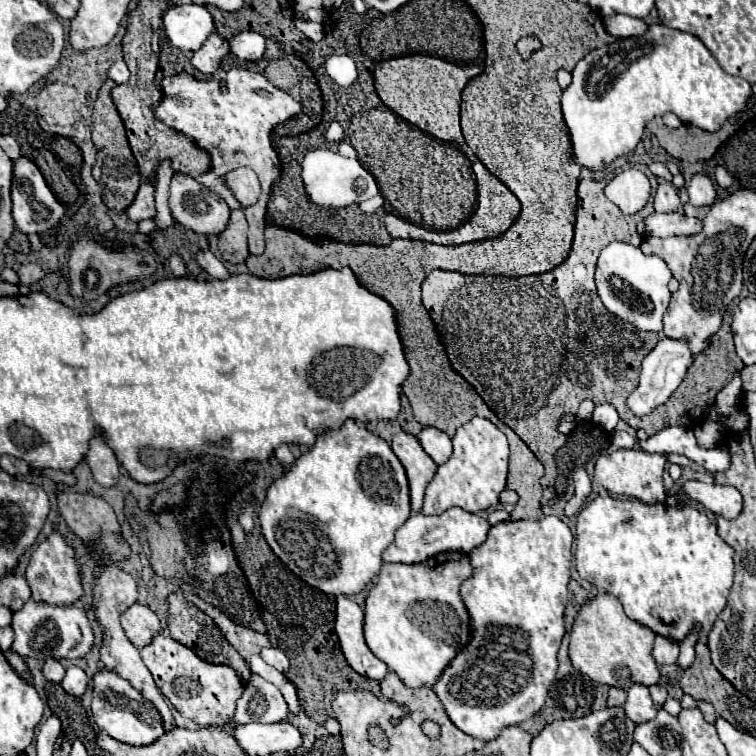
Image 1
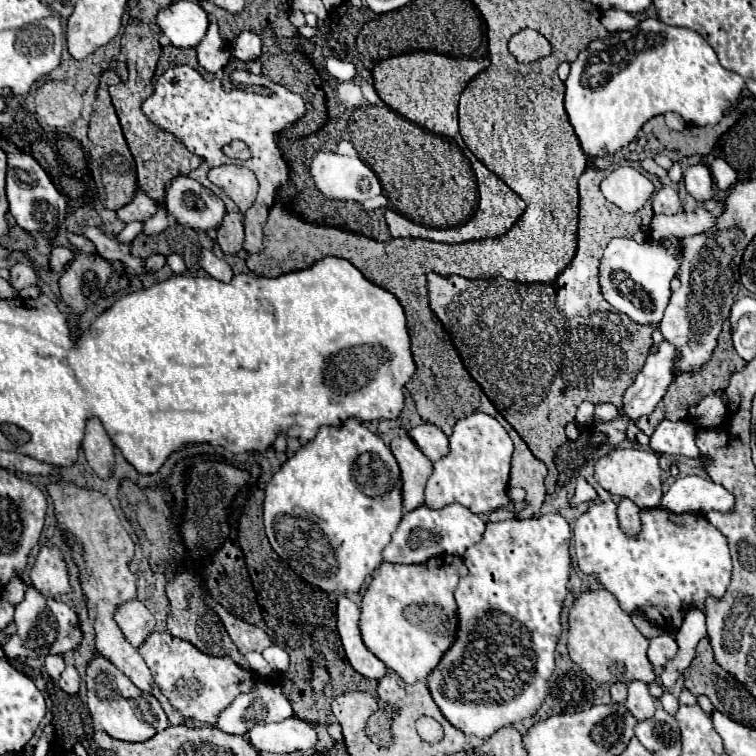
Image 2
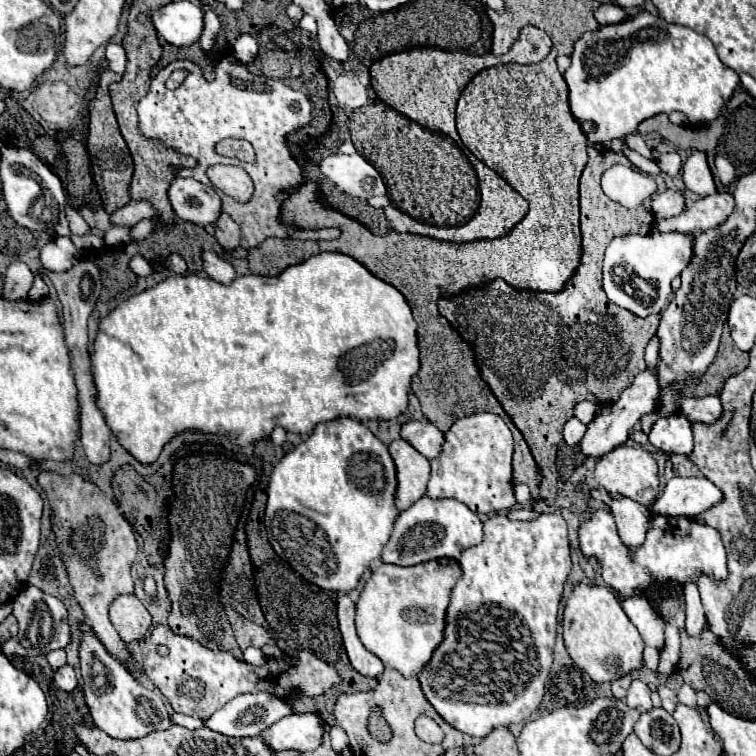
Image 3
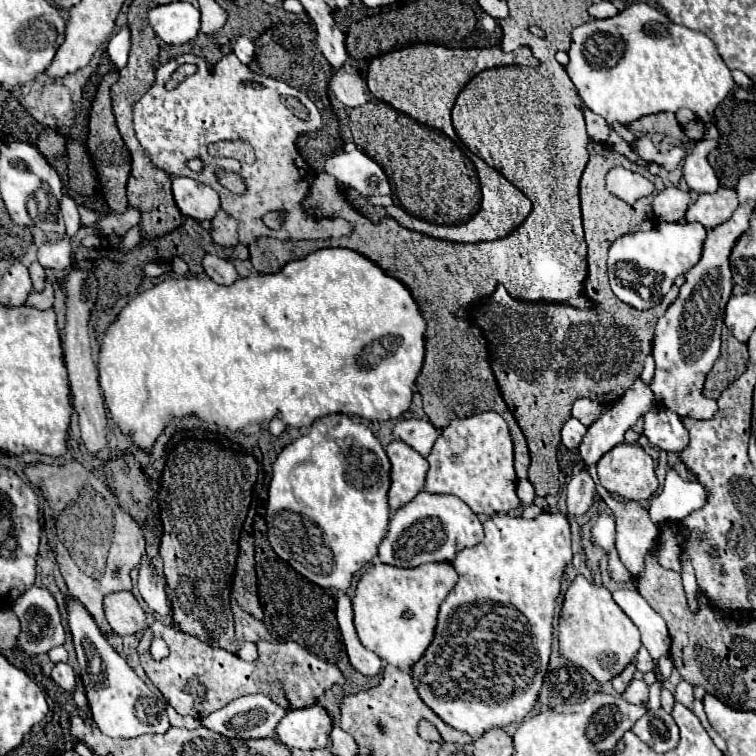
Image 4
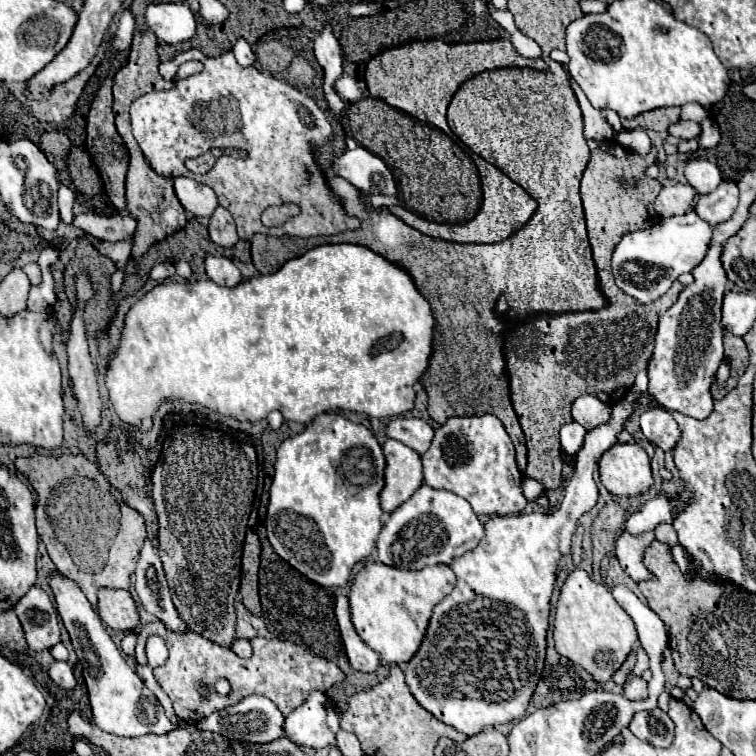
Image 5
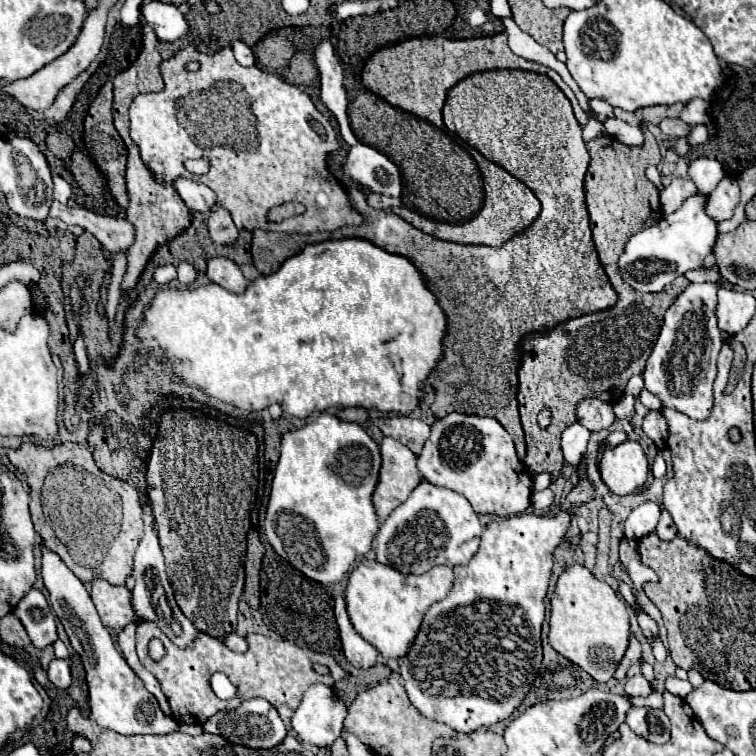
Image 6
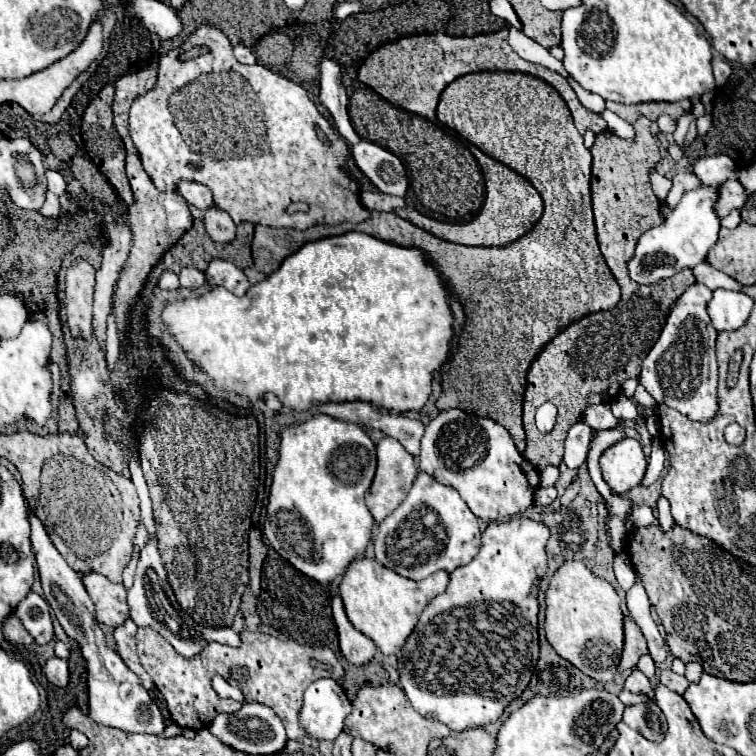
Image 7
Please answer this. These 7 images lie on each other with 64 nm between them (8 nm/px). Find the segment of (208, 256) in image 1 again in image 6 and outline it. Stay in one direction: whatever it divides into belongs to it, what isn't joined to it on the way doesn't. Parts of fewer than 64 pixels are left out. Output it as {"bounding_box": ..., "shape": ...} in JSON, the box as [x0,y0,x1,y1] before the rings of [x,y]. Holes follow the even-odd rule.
{"bounding_box":[206,258,248,294],"shape":[[[210,258],[208,268],[206,268],[206,276],[214,284],[220,284],[222,288],[226,288],[234,294],[242,294],[248,286],[248,280],[244,278],[242,270],[228,258]]]}

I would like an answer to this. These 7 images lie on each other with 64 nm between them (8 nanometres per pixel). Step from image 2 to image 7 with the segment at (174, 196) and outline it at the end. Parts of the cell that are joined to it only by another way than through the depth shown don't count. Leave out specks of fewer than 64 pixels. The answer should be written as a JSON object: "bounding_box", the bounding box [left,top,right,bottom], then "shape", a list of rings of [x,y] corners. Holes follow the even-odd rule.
{"bounding_box":[178,182,212,210],"shape":[[[180,182],[178,190],[188,200],[188,204],[192,204],[192,206],[196,206],[200,210],[206,210],[206,208],[212,206],[212,192],[204,184],[198,184],[198,182]]]}

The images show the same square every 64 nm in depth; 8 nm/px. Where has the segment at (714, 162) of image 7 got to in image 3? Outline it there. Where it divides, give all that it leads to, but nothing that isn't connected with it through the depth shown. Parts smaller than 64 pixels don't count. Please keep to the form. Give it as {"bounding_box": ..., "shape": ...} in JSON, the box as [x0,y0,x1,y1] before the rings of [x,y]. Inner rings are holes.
{"bounding_box":[682,150,716,196],"shape":[[[694,150],[682,168],[684,184],[688,190],[692,190],[698,196],[708,196],[716,192],[716,182],[712,176],[712,170],[708,166],[706,152]]]}

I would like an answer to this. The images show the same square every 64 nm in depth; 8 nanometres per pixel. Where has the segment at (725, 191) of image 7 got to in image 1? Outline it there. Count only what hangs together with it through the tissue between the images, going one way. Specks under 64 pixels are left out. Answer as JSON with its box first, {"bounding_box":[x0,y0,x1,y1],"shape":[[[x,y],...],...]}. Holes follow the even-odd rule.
{"bounding_box":[646,212,702,238],"shape":[[[680,212],[672,214],[650,214],[646,218],[646,232],[650,236],[666,238],[666,236],[692,236],[702,230],[702,220],[692,216],[684,216]]]}

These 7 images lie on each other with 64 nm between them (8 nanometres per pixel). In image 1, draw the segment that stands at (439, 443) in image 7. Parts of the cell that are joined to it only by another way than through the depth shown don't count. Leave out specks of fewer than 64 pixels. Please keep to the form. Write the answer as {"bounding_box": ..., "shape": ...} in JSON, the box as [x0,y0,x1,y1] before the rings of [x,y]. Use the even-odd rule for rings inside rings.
{"bounding_box":[424,416,510,514],"shape":[[[474,416],[470,422],[462,424],[454,438],[454,452],[448,462],[440,464],[432,482],[426,488],[424,496],[424,514],[442,514],[452,506],[460,506],[466,512],[478,514],[488,508],[496,508],[500,504],[500,492],[506,486],[508,474],[508,456],[510,446],[506,436],[498,430],[498,426],[486,418]]]}

